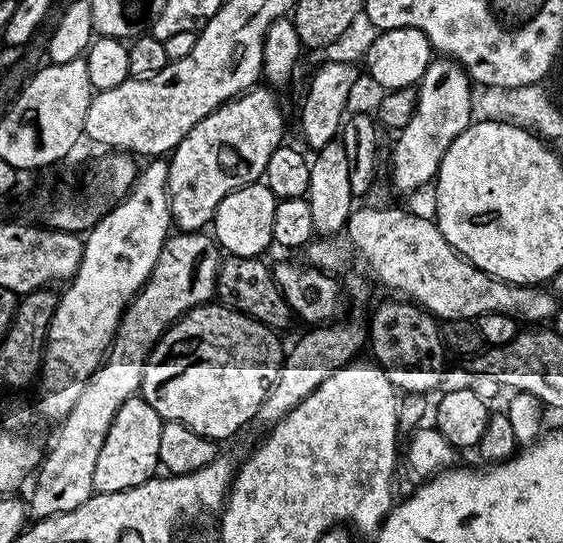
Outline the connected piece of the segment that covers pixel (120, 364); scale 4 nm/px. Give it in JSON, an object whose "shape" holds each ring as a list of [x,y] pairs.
{"shape":[[[179,231],[168,236],[149,279],[128,303],[115,332],[115,339],[107,350],[107,356],[103,358],[103,364],[85,383],[81,399],[77,399],[69,415],[62,418],[60,425],[63,426],[51,450],[46,450],[34,478],[35,490],[29,500],[32,518],[42,519],[73,511],[73,507],[81,507],[81,503],[88,501],[95,493],[93,470],[97,467],[97,455],[101,455],[101,443],[105,443],[113,415],[121,403],[125,403],[125,399],[140,392],[145,363],[163,332],[190,309],[208,304],[216,296],[215,284],[220,260],[221,250],[215,238],[206,232]]]}

